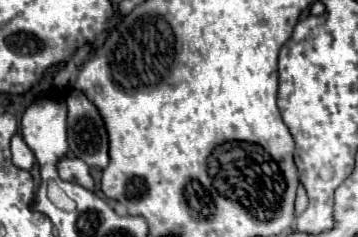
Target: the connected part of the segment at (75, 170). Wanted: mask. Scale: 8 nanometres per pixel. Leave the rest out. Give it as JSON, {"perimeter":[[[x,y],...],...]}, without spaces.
{"perimeter":[[[61,157],[59,163],[57,163],[57,171],[59,171],[59,177],[63,181],[73,181],[73,183],[79,183],[79,185],[83,185],[87,189],[93,189],[91,171],[81,159],[77,159],[77,157]]]}

